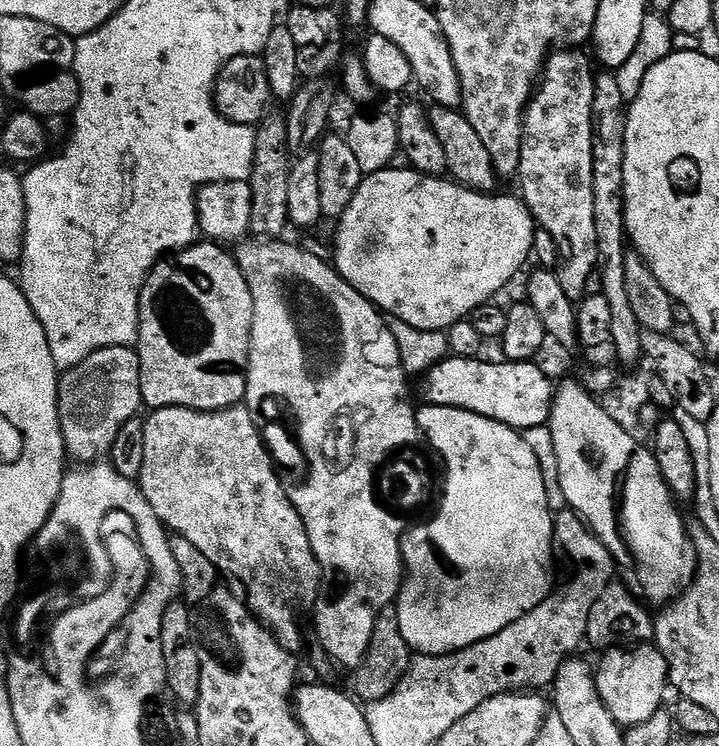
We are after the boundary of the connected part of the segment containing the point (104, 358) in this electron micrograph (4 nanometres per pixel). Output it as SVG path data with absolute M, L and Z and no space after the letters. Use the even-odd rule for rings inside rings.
M131 347L103 348L86 362L67 369L59 386L59 424L62 426L65 455L69 461L92 464L109 455L118 430L142 408L140 358Z

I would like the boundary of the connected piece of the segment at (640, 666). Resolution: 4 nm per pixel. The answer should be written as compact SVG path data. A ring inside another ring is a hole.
M625 646L603 653L604 661L595 669L602 702L625 729L638 726L665 707L664 691L669 691L668 660L655 646Z

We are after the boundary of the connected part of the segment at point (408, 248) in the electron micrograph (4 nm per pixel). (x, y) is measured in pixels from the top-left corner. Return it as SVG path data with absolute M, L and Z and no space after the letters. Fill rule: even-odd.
M389 166L382 172L373 172L365 175L364 180L358 186L358 194L354 194L354 202L350 202L350 206L348 207L352 212L352 216L346 220L344 256L355 261L359 255L358 252L365 248L366 238L372 229L384 236L386 247L392 248L396 244L396 256L380 258L368 270L358 271L356 276L352 278L352 283L369 302L375 304L381 313L387 314L392 320L401 320L418 330L443 332L452 327L453 324L471 317L475 308L489 303L516 274L522 271L525 267L523 264L527 262L528 258L530 260L530 257L533 255L533 244L538 233L538 225L533 220L532 212L529 210L528 205L524 203L519 195L500 196L501 194L473 192L471 188L466 188L463 184L455 183L448 178L425 176L423 173L415 171L408 166L403 166L404 168L396 167Z

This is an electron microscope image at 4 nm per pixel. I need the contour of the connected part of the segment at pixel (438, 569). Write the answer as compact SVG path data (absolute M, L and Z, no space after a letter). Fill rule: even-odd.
M424 406L416 413L417 425L422 429L430 448L440 448L439 456L448 456L450 479L448 480L448 504L442 506L440 520L428 520L421 528L414 527L403 538L404 563L407 565L403 584L394 601L398 614L398 626L413 653L420 656L450 656L498 634L506 626L521 620L530 610L534 610L548 593L553 591L552 584L552 544L554 545L554 513L548 505L546 486L542 470L534 450L526 446L523 435L517 429L482 418L473 412L447 408L446 406Z

